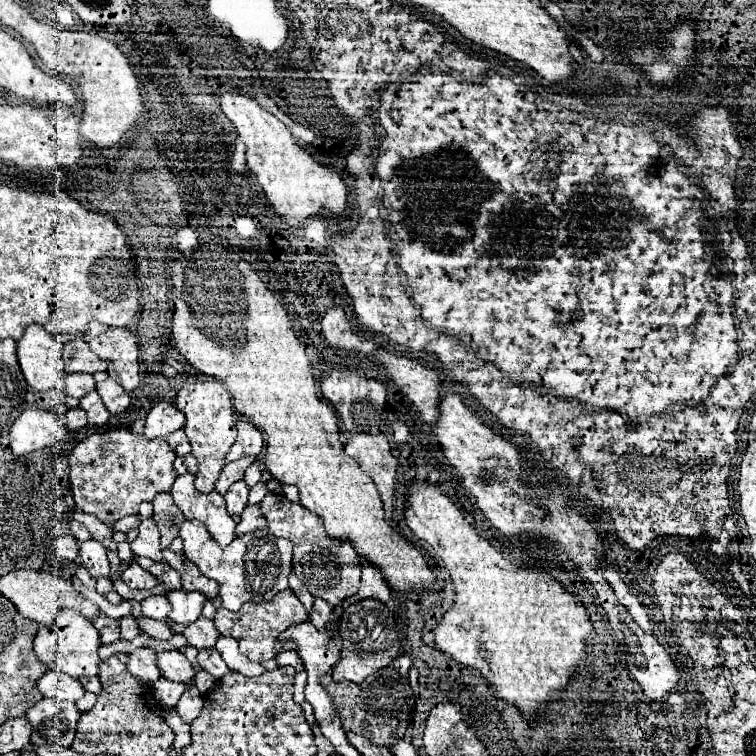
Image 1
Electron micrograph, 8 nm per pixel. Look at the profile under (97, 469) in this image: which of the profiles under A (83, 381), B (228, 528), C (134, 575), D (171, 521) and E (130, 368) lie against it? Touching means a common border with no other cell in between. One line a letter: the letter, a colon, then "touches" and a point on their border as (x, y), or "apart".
A: apart
B: touches (172, 484)
C: apart
D: touches (159, 494)
E: apart

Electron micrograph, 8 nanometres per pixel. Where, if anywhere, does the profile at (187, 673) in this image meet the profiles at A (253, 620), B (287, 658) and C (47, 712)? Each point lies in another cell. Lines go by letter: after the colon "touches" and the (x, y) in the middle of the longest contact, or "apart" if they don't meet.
A: apart
B: apart
C: apart

